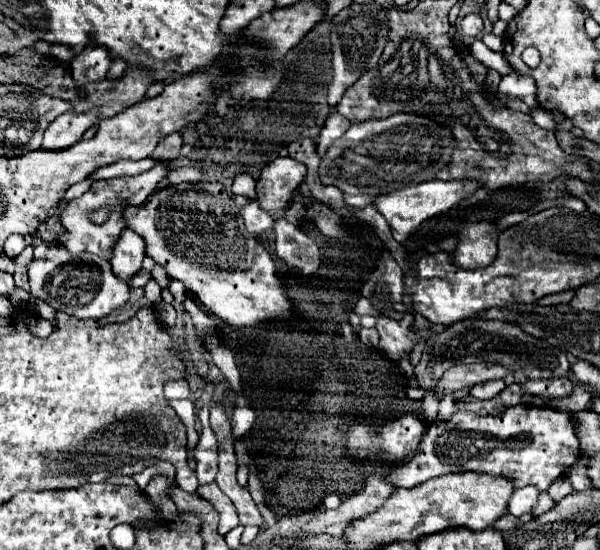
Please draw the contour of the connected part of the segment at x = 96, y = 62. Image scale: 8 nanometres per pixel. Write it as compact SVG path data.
M89 44L89 48L85 48L81 54L77 54L71 60L73 82L77 86L85 86L87 82L99 82L101 78L105 78L109 66L111 66L111 58L107 54L107 48Z

